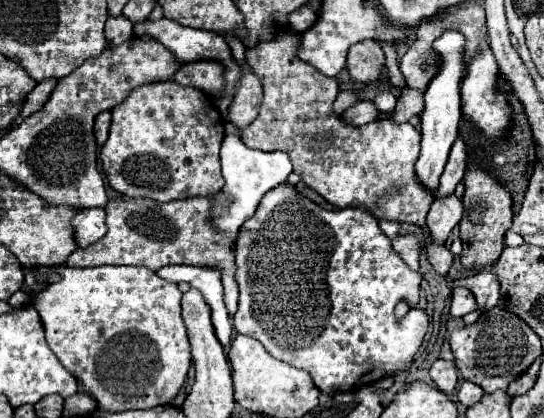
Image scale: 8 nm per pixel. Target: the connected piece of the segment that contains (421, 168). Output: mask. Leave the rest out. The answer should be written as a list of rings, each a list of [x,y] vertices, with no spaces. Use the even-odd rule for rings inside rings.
[[[454,28],[444,30],[442,36],[436,38],[432,44],[432,50],[440,56],[440,68],[424,90],[424,110],[420,114],[422,150],[420,150],[420,158],[416,162],[418,180],[432,192],[438,188],[438,180],[446,166],[450,148],[458,138],[458,126],[460,126],[460,118],[462,118],[460,84],[462,84],[462,76],[464,76],[464,68],[466,68],[464,66],[464,46],[466,46],[466,38]]]

